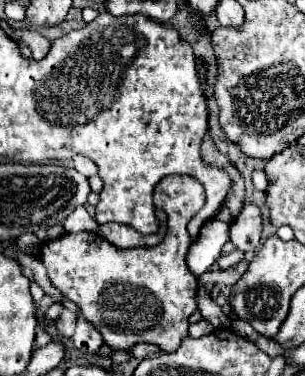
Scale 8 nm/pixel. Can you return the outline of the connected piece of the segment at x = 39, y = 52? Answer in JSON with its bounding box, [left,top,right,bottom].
[16,31,50,61]

